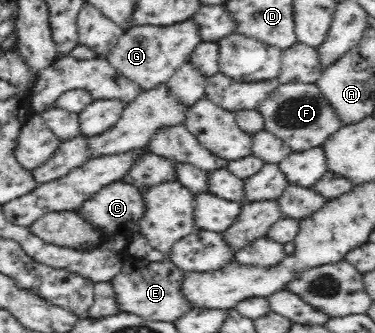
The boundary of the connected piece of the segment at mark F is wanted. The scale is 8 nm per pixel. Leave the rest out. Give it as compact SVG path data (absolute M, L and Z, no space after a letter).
M279 84L258 106L264 118L264 130L279 138L292 152L321 147L334 132L341 128L341 119L323 97L316 84Z

